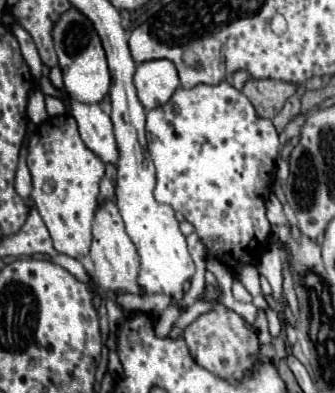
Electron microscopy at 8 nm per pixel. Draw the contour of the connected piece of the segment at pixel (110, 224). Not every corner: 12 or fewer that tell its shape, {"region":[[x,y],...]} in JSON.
{"region":[[115,202],[93,218],[99,288],[139,294],[139,254]]}

